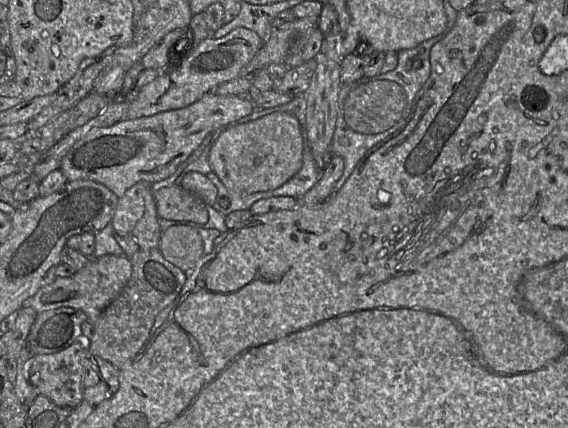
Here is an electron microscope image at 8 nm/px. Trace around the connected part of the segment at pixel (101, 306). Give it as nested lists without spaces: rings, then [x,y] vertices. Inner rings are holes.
[[[104,255],[93,258],[83,269],[70,277],[57,278],[40,288],[35,295],[26,299],[22,307],[29,307],[41,313],[61,307],[82,310],[93,324],[103,310],[121,293],[132,276],[131,259],[125,255]]]

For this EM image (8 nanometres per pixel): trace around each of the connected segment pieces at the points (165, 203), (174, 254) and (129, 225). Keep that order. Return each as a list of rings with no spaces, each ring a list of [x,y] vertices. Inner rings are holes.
[[[181,185],[163,187],[156,191],[153,197],[157,215],[165,220],[185,220],[204,225],[209,219],[205,202]]]
[[[185,224],[173,225],[162,232],[158,248],[167,261],[187,274],[204,255],[201,235]]]
[[[140,181],[130,187],[118,199],[118,203],[111,221],[116,234],[130,234],[144,215],[145,201],[148,194],[152,194],[151,184]]]

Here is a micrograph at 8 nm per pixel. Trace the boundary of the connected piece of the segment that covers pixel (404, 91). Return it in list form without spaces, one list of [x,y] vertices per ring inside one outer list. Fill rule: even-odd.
[[[439,34],[412,49],[398,51],[397,66],[390,72],[372,77],[362,76],[355,82],[341,84],[331,152],[332,156],[342,157],[345,165],[341,177],[333,187],[333,193],[342,188],[356,165],[371,150],[406,126],[413,113],[416,96],[431,73],[431,48],[444,37],[445,34]]]

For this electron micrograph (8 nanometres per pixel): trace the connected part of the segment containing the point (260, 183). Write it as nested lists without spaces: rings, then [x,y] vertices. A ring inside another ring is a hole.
[[[274,112],[223,132],[211,147],[209,163],[229,190],[264,192],[280,187],[301,169],[304,149],[305,133],[297,118],[290,113]]]

